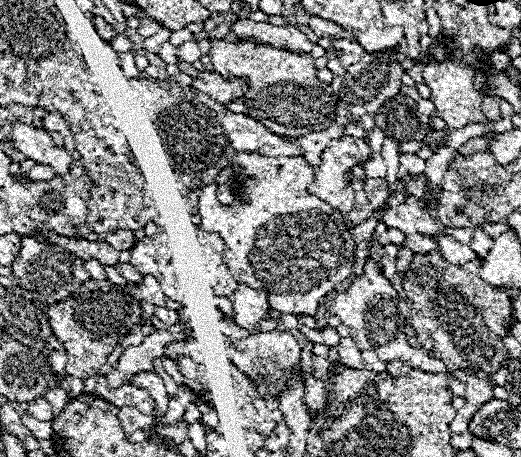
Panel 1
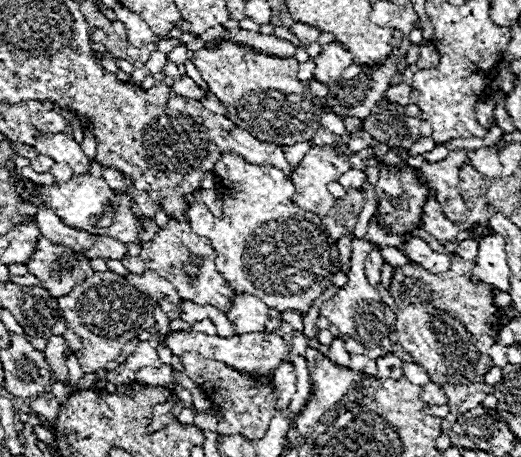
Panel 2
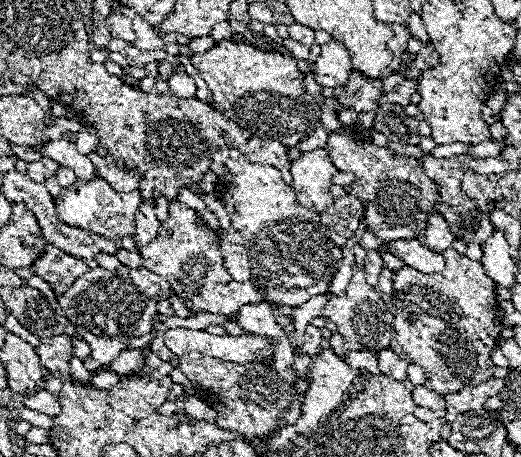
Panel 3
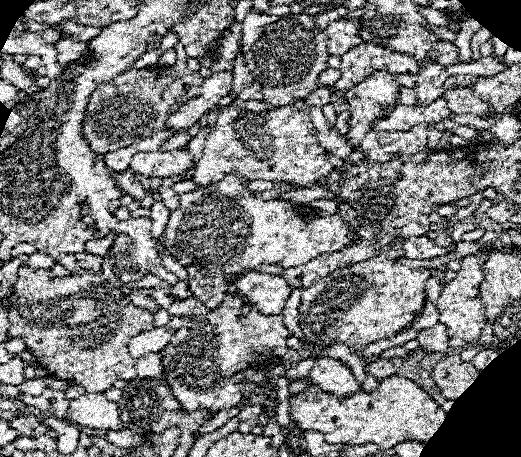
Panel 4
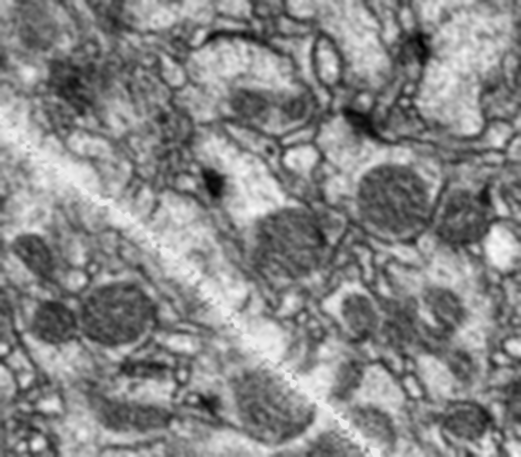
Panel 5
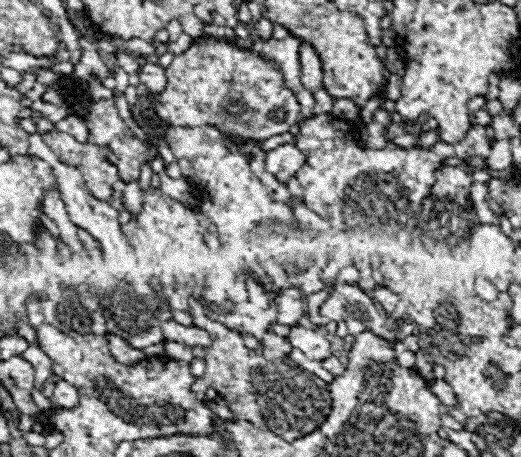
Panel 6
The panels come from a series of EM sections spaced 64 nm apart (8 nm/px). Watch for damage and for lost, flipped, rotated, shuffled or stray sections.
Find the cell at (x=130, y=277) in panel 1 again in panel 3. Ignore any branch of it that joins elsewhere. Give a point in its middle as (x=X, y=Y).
(x=132, y=260)

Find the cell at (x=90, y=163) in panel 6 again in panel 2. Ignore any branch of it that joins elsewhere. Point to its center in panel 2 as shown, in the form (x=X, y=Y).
(x=114, y=179)

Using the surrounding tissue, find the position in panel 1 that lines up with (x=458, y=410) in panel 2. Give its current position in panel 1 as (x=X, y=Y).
(x=473, y=404)

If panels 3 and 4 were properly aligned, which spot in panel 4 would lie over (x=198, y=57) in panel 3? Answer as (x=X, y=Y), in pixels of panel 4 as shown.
(x=426, y=276)

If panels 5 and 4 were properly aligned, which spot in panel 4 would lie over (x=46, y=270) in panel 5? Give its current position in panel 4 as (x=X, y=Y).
(x=362, y=23)

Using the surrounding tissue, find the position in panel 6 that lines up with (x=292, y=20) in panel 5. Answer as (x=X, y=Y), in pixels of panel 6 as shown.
(x=275, y=25)

